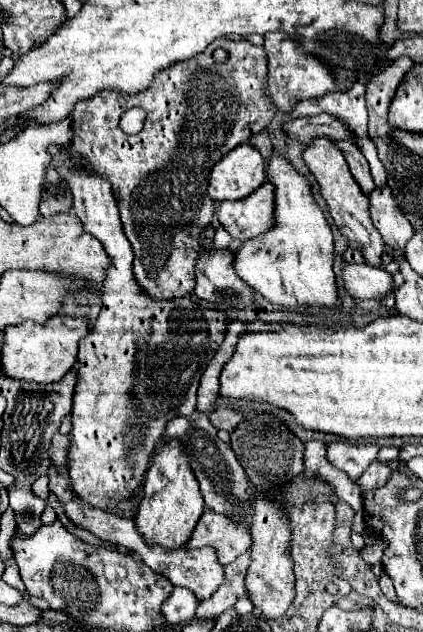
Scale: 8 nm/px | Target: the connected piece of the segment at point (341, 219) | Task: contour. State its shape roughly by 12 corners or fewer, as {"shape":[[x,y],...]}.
{"shape":[[327,138],[303,160],[315,174],[335,226],[381,266],[385,242],[369,196]]}

